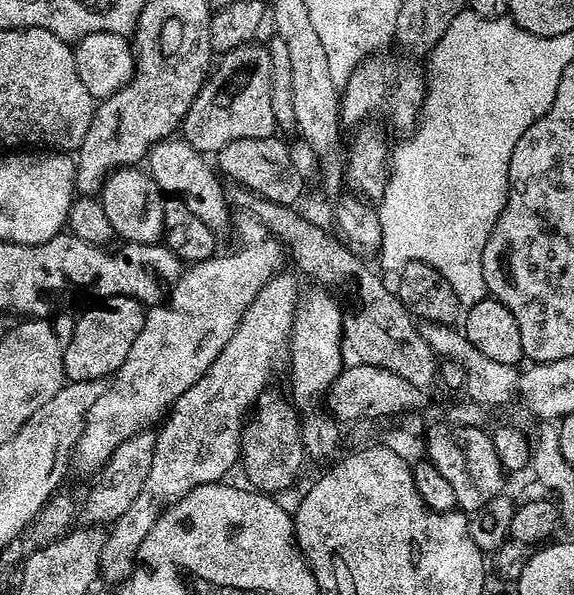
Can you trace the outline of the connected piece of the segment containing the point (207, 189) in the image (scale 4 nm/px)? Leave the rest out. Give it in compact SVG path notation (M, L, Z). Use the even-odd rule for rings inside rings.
M174 136L153 145L147 155L148 162L147 172L160 190L166 195L181 198L183 204L187 204L187 208L191 208L191 212L195 212L195 216L199 216L199 220L207 224L207 228L221 232L228 224L231 203L227 197L227 190L224 185L221 187L222 179L206 155L191 148L191 144L187 144L180 137Z

